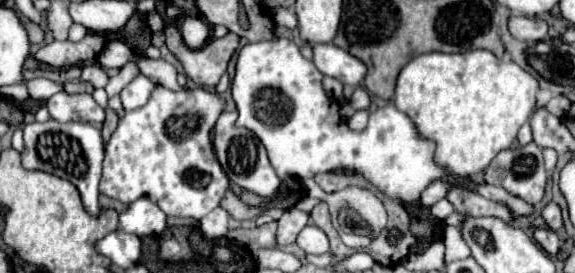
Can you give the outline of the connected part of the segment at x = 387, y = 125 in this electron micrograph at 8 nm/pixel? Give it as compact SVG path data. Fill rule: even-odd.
M261 40L245 44L239 50L235 78L231 82L231 94L239 112L235 124L257 134L281 178L291 174L311 178L319 172L347 168L363 174L381 188L381 192L401 204L417 202L421 192L435 178L447 176L451 186L459 184L453 174L433 162L435 144L419 138L415 124L411 124L411 120L407 120L393 104L377 108L371 114L371 124L361 132L353 132L341 120L339 110L325 94L321 80L323 74L311 60L301 56L293 40ZM265 90L273 92L269 100L261 98ZM373 118L377 120L373 122Z

